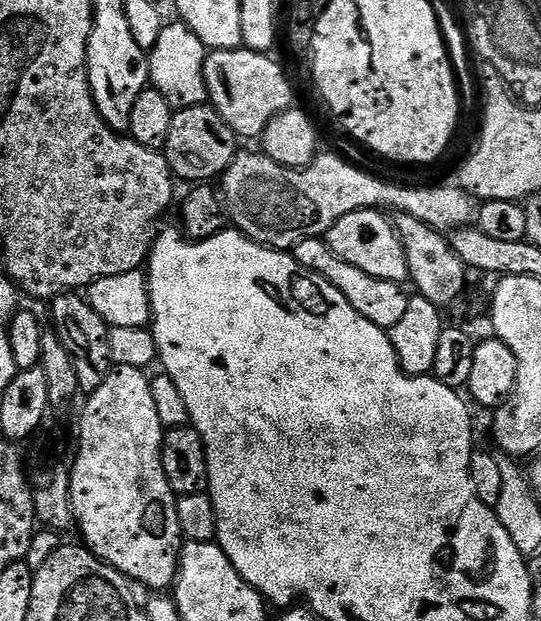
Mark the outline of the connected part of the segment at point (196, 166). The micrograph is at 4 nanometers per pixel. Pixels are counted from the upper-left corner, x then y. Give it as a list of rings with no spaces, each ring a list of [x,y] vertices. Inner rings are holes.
[[[210,103],[198,104],[192,108],[180,108],[175,112],[169,126],[169,138],[165,155],[172,173],[180,181],[211,182],[222,177],[235,157],[241,151],[241,140]]]

